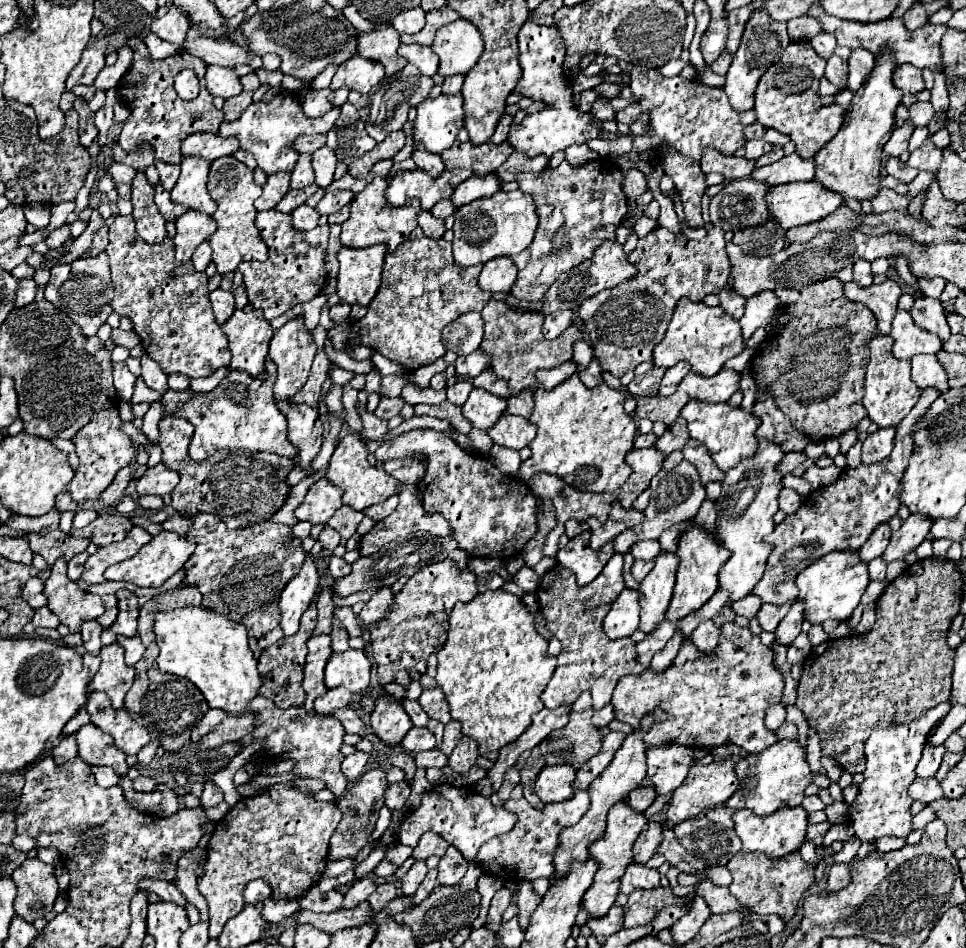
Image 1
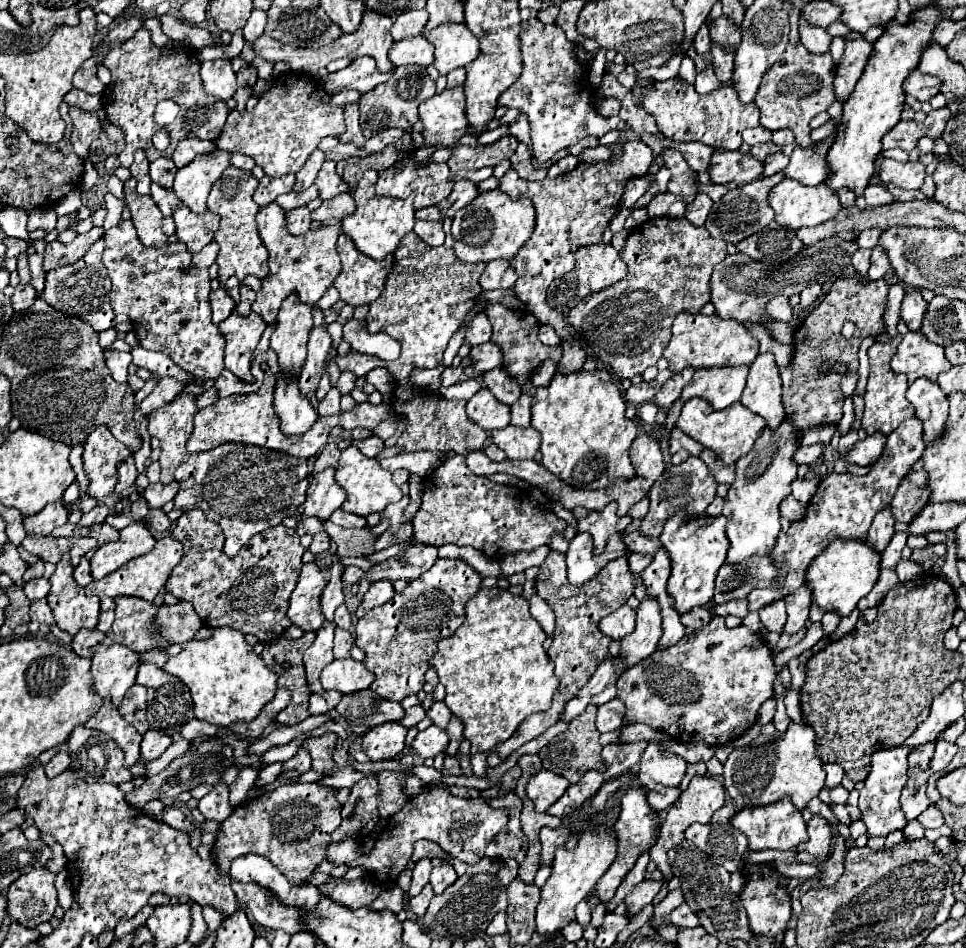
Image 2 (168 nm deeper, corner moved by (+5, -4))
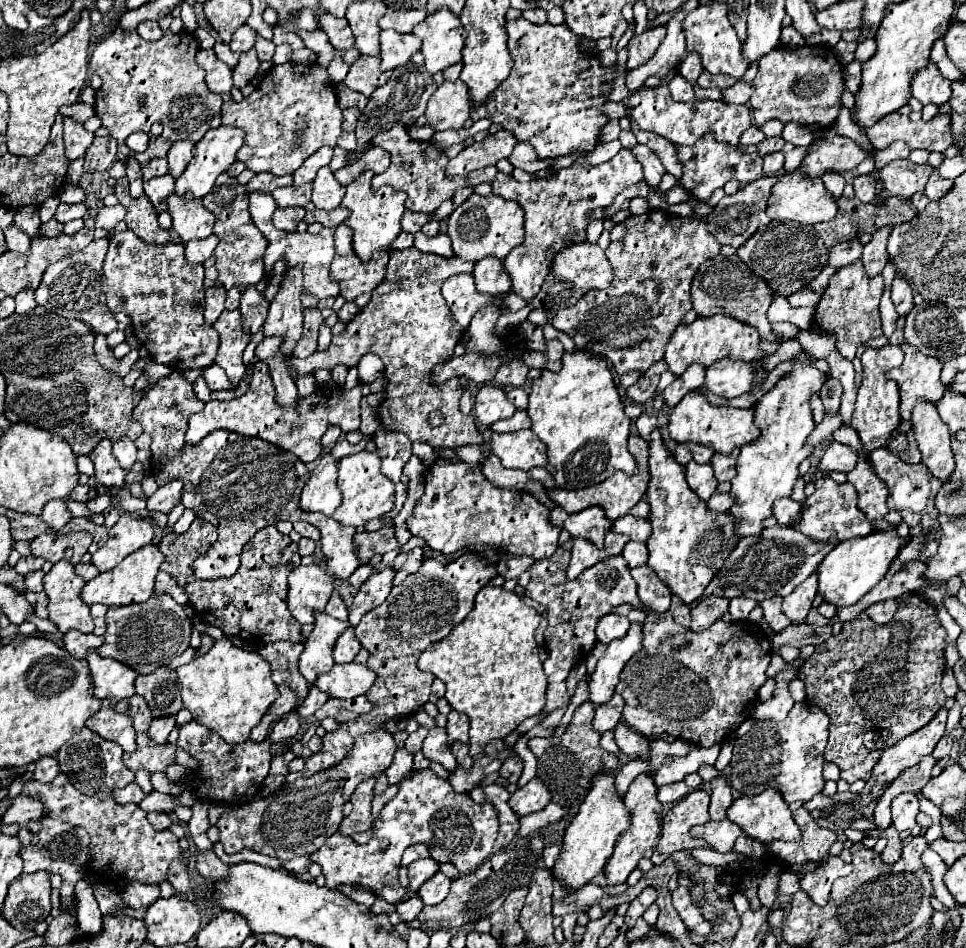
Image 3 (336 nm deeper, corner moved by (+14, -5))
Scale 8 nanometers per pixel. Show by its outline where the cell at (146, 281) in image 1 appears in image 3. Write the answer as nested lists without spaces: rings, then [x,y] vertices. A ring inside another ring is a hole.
[[[130,229],[110,239],[110,247],[104,259],[104,275],[108,281],[108,309],[112,313],[124,311],[132,317],[132,327],[136,339],[148,349],[152,361],[164,363],[172,369],[204,369],[214,363],[220,339],[218,331],[206,325],[204,313],[204,267],[200,263],[190,263],[184,257],[184,245],[168,241],[164,245],[144,243]]]

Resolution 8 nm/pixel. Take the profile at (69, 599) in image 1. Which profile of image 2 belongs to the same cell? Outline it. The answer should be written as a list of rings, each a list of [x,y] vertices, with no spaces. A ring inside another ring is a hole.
[[[69,556],[57,562],[49,578],[51,592],[47,602],[53,610],[55,622],[61,630],[75,636],[81,628],[95,628],[99,620],[99,598],[87,596],[85,590],[73,580],[73,566]]]

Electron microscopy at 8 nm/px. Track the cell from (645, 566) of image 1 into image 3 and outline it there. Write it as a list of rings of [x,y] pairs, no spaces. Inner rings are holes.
[[[628,541],[624,551],[622,551],[622,557],[628,561],[630,569],[634,567],[640,567],[648,561],[648,549],[646,549],[646,543],[638,543],[638,541]]]

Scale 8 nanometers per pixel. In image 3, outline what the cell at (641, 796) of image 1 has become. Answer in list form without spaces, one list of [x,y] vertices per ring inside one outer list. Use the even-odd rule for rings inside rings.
[[[680,781],[680,783],[672,783],[672,785],[662,785],[658,789],[658,801],[664,805],[664,807],[670,807],[674,803],[678,803],[680,799],[684,799],[686,795],[690,793],[690,787]]]

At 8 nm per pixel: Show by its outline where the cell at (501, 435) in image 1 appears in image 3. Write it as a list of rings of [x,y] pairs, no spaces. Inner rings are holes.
[[[530,429],[514,433],[494,433],[492,451],[502,459],[502,465],[510,469],[530,471],[534,467],[546,467],[548,463],[546,445]]]

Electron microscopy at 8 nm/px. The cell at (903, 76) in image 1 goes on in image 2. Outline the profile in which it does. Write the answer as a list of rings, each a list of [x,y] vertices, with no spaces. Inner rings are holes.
[[[913,70],[903,82],[903,90],[907,96],[917,98],[919,102],[927,102],[939,92],[939,80],[935,80],[935,76],[927,76],[919,70]]]

